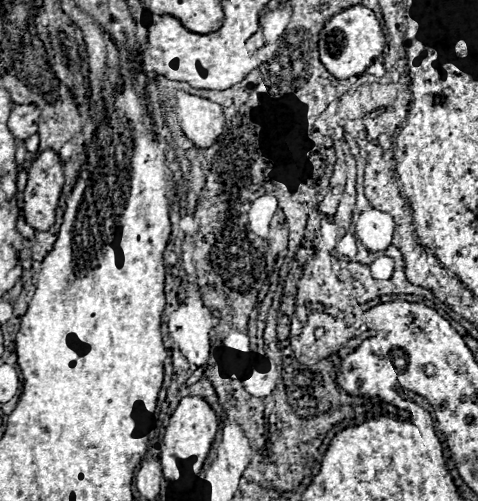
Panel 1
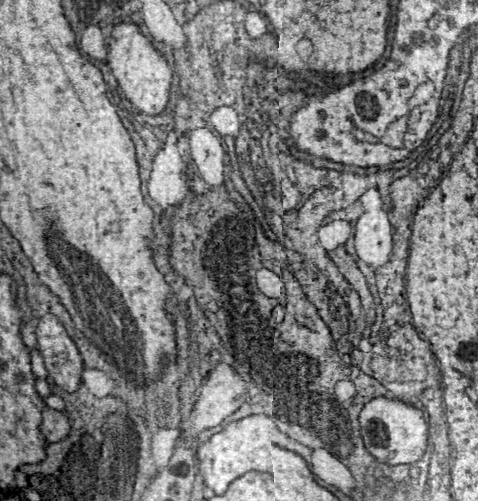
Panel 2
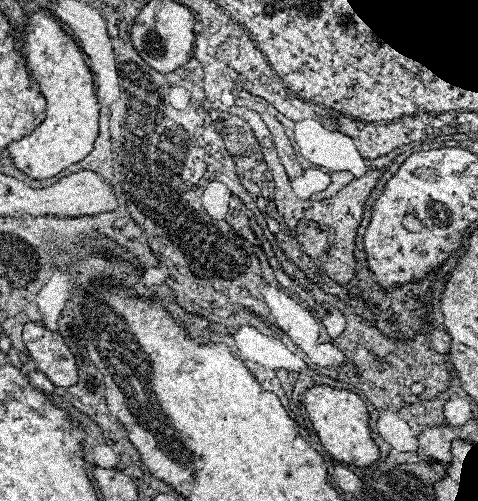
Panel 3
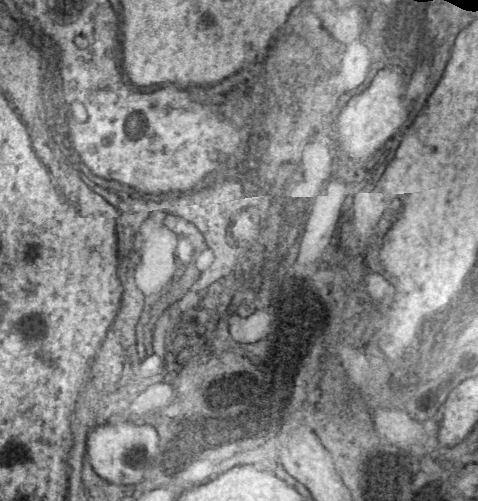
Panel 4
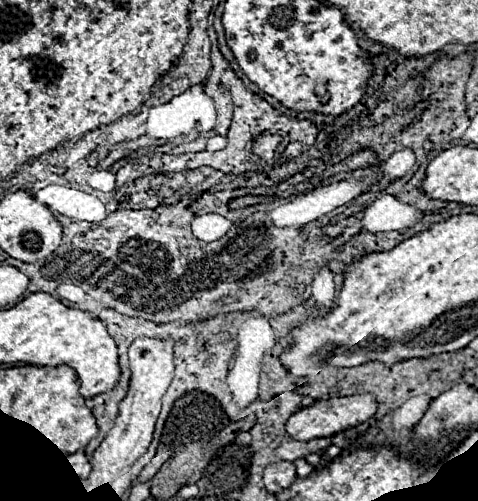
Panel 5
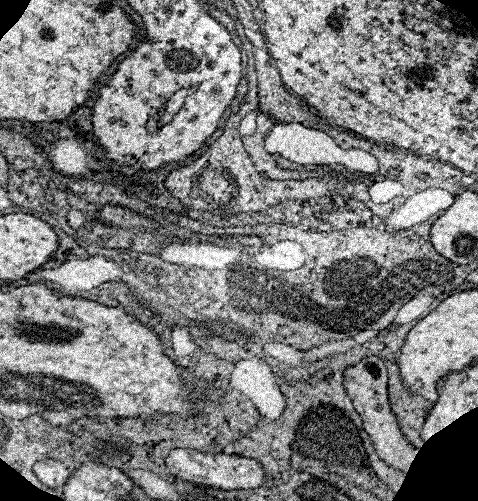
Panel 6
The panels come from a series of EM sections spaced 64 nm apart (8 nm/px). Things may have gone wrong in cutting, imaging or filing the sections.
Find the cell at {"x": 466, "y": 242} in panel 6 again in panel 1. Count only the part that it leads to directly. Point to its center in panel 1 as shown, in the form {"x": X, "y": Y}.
{"x": 351, "y": 38}

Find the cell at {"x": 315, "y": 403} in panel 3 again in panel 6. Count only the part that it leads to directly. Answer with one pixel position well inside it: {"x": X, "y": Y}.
{"x": 10, "y": 247}

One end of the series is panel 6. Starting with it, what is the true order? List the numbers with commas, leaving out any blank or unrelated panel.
6, 5, 4, 3, 2, 1

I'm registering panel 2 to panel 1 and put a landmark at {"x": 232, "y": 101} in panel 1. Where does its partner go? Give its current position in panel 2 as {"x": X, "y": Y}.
{"x": 264, "y": 398}

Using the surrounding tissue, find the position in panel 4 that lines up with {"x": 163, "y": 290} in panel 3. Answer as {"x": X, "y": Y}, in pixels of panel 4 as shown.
{"x": 352, "y": 338}

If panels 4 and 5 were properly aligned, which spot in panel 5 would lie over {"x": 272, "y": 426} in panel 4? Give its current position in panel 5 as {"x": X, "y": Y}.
{"x": 149, "y": 308}

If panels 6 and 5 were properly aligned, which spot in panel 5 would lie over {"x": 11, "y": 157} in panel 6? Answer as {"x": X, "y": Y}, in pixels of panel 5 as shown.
{"x": 463, "y": 88}

